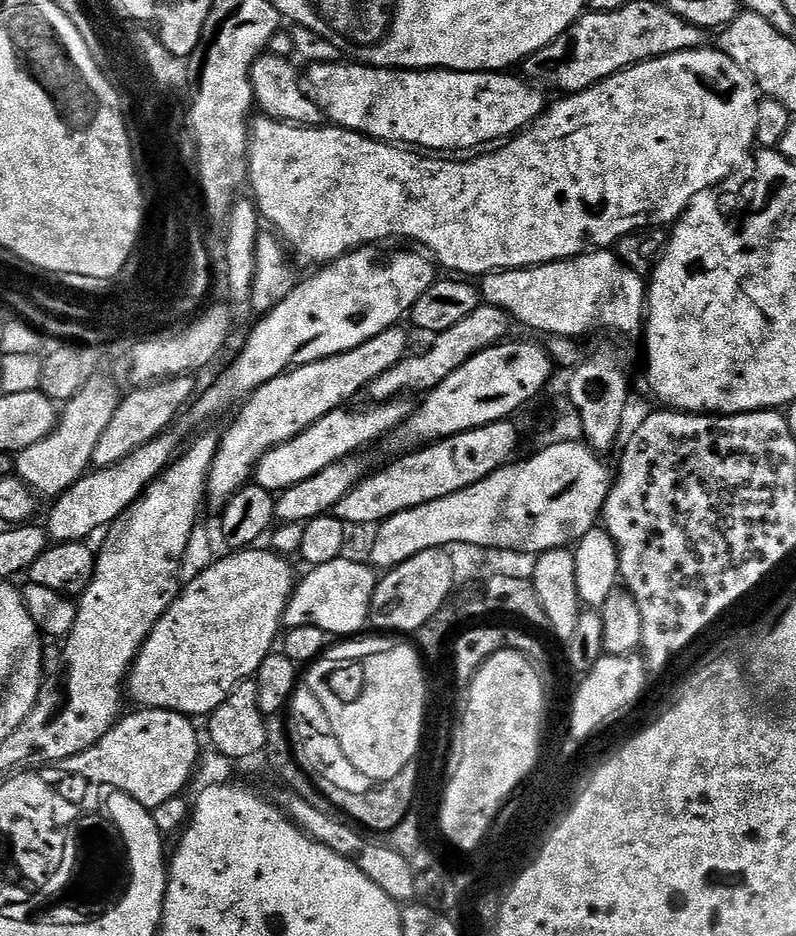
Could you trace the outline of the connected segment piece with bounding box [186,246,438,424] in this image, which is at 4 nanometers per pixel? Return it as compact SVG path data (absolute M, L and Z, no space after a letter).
M376 246L356 248L348 255L323 265L317 271L320 272L317 276L312 276L309 280L301 279L287 298L278 302L278 306L274 306L269 312L263 313L257 319L260 321L253 326L244 349L233 358L228 372L222 373L204 393L200 392L195 397L194 403L186 412L189 422L204 424L207 420L216 420L219 416L226 415L232 407L235 409L243 405L262 385L275 376L281 376L293 366L318 362L346 350L354 350L362 346L362 342L382 334L387 328L397 327L401 323L400 319L403 316L405 319L411 313L414 302L418 302L418 298L422 298L422 294L426 294L426 290L430 290L430 286L436 283L438 268L427 255L419 251L396 252L385 264L380 264L380 250Z

